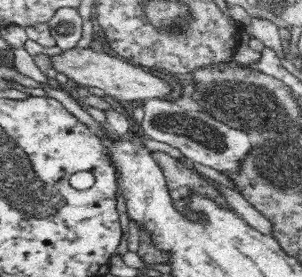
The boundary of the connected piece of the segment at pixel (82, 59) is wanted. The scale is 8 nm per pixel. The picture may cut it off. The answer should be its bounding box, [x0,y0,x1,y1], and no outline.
[56,48,174,101]

